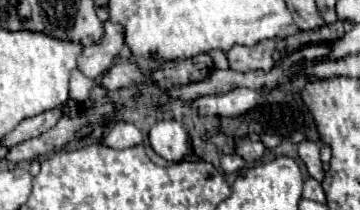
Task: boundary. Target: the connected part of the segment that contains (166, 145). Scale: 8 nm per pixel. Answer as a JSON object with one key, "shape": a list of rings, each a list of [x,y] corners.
{"shape":[[[176,120],[156,122],[148,140],[152,150],[168,162],[180,162],[188,154],[188,134]]]}

